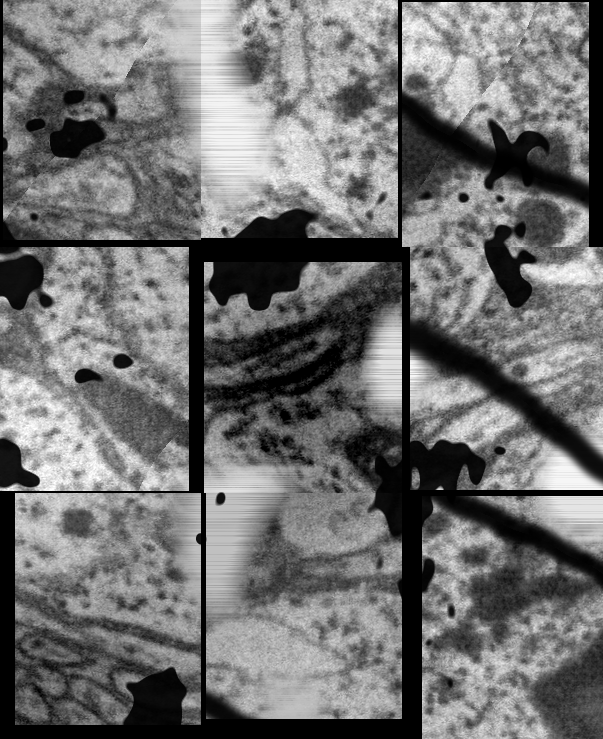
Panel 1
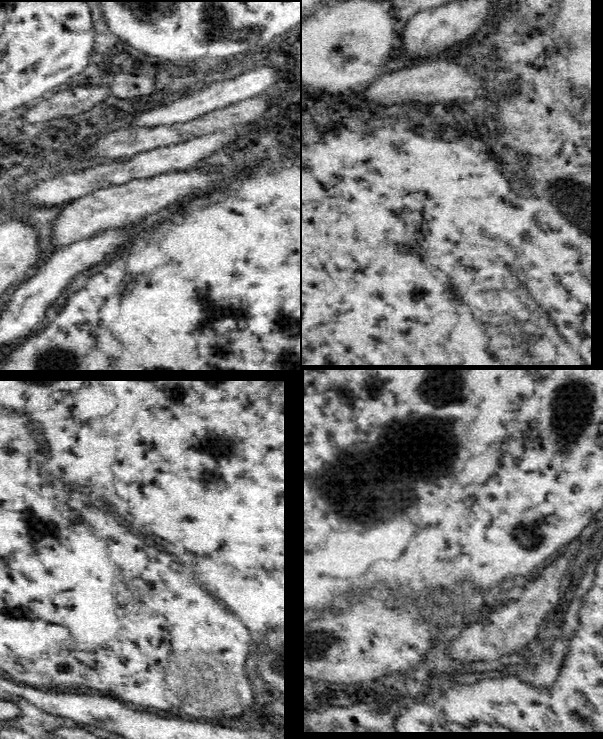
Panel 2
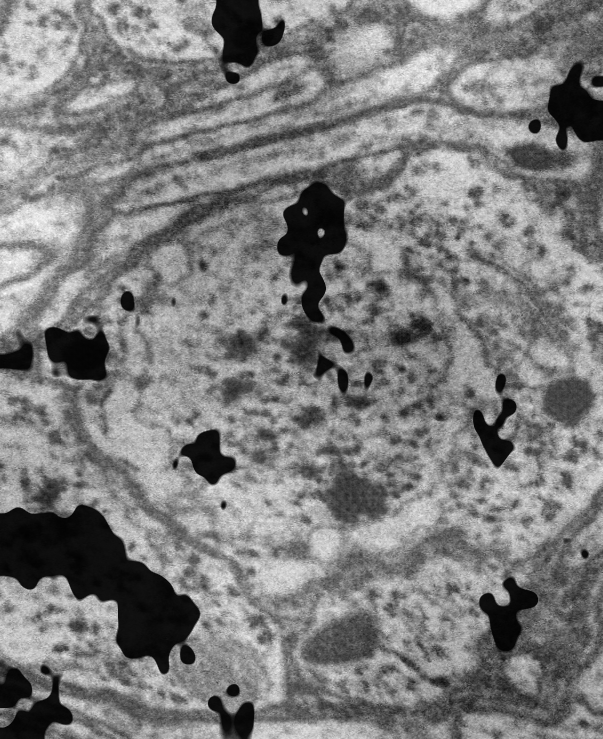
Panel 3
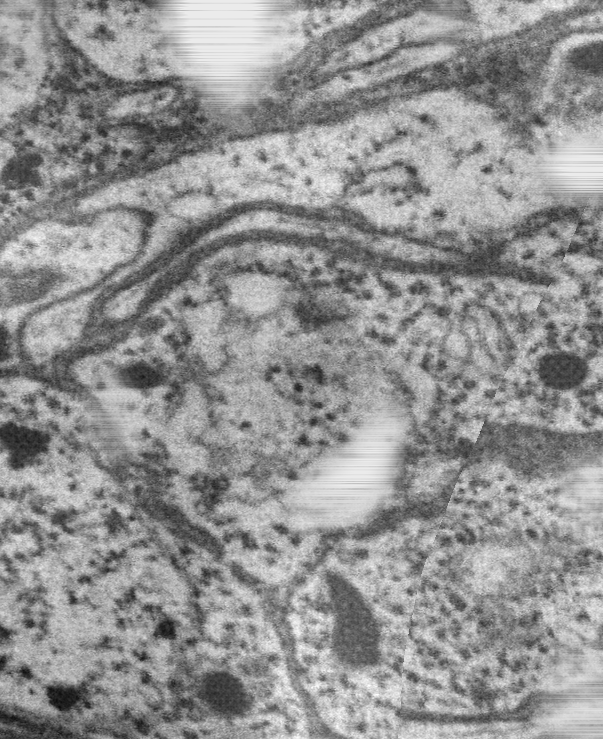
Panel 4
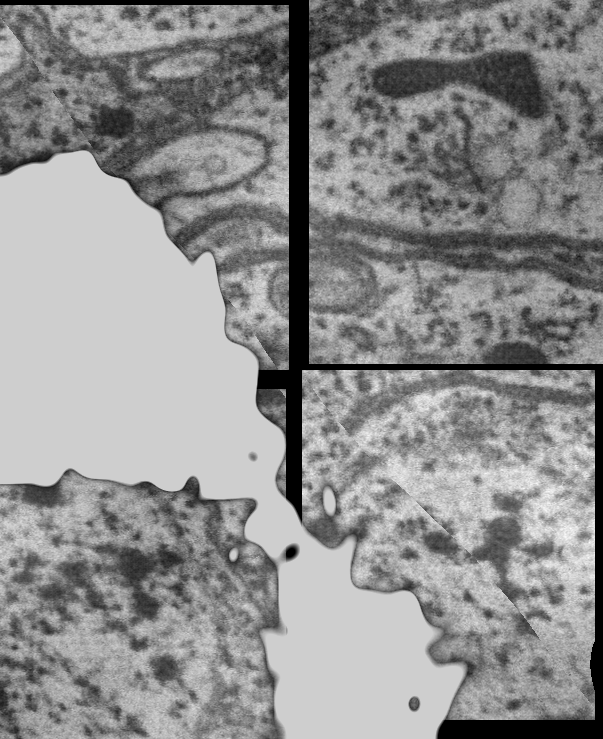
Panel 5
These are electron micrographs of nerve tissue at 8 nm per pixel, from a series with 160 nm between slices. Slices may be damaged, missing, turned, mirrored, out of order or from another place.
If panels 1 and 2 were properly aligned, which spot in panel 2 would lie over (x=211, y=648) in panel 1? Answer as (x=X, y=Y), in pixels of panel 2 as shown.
(x=226, y=177)

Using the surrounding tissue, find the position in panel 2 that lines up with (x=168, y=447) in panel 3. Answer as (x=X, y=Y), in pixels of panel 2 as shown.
(x=150, y=458)

